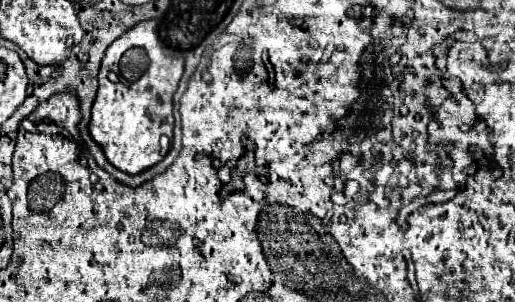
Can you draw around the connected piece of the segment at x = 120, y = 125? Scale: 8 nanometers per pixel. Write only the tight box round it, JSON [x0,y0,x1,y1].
[90,21,186,175]

